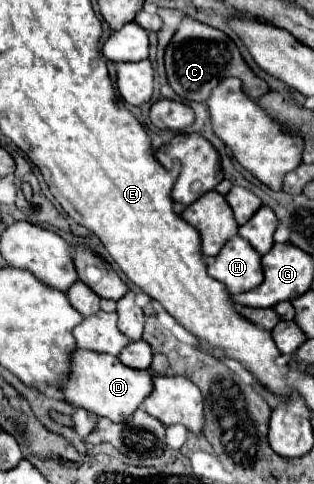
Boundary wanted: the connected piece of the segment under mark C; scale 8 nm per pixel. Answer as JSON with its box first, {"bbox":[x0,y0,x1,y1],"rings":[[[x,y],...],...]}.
{"bbox":[165,19,267,101],"rings":[[[183,19],[165,49],[165,71],[171,89],[181,97],[181,101],[205,101],[211,89],[217,87],[223,77],[237,77],[243,83],[243,91],[257,99],[267,93],[267,83],[259,79],[243,61],[237,45],[223,33],[203,23],[195,23],[195,19]]]}

